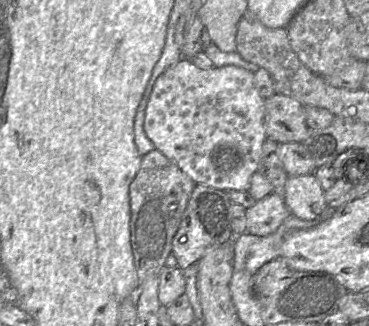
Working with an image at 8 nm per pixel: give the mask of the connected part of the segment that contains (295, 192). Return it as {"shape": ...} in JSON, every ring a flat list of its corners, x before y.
{"shape":[[315,174,288,176,284,200,289,211,303,220,314,220,327,208,324,190]]}

